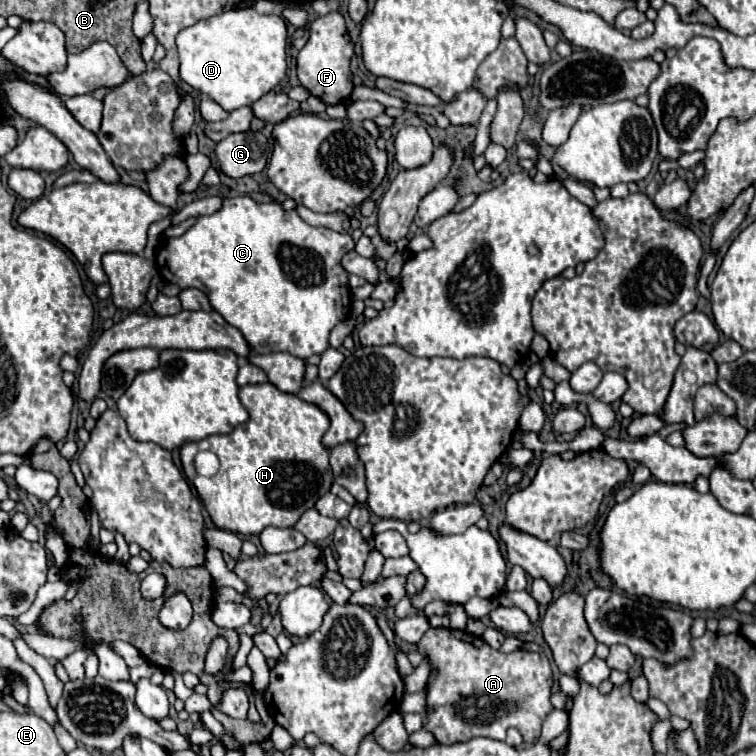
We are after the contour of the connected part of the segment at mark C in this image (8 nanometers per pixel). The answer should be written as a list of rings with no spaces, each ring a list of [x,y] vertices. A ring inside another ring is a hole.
[[[237,196],[237,198],[225,198],[223,208],[211,216],[199,216],[197,224],[193,228],[189,228],[183,236],[179,238],[169,238],[165,244],[161,244],[161,248],[157,250],[157,268],[159,274],[163,276],[165,282],[177,284],[179,288],[201,288],[209,302],[211,308],[217,310],[231,326],[235,326],[237,330],[243,332],[247,344],[251,346],[253,352],[257,354],[271,354],[271,352],[289,352],[297,358],[307,360],[313,354],[323,354],[329,348],[329,332],[333,326],[337,326],[339,322],[343,322],[349,316],[349,306],[351,306],[351,288],[349,288],[349,276],[347,272],[341,268],[341,256],[345,252],[351,252],[355,246],[353,238],[349,234],[341,234],[341,232],[333,232],[329,228],[315,228],[309,226],[307,222],[303,222],[295,210],[285,212],[277,202],[267,202],[267,204],[257,204],[251,196]],[[289,242],[289,268],[281,266],[281,258],[279,258],[279,250],[283,244]]]

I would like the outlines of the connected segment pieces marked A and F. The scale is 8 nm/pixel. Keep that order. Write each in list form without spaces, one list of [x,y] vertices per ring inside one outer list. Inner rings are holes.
[[[429,628],[419,640],[417,650],[419,654],[429,658],[431,670],[435,672],[435,678],[427,692],[427,716],[423,728],[431,732],[439,744],[455,744],[475,736],[505,740],[505,732],[509,726],[521,732],[525,744],[533,744],[539,740],[543,718],[553,710],[550,702],[553,674],[545,654],[525,652],[523,648],[511,654],[503,654],[491,648],[483,638],[469,634],[467,630],[453,630],[453,628]]]
[[[331,12],[327,16],[315,18],[311,22],[309,40],[297,54],[297,76],[301,84],[325,104],[339,104],[349,100],[353,92],[353,82],[349,78],[349,64],[353,52],[353,42],[349,40],[345,18],[341,16],[341,12]]]

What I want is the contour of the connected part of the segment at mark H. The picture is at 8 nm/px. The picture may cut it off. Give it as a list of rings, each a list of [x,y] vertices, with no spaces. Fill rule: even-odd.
[[[269,382],[239,388],[239,400],[249,412],[249,420],[229,434],[185,442],[179,450],[183,472],[195,484],[217,528],[237,534],[259,534],[265,526],[291,528],[331,488],[329,450],[321,444],[329,418],[315,404],[285,394]],[[201,450],[213,450],[221,460],[219,472],[211,478],[195,472],[193,458]]]

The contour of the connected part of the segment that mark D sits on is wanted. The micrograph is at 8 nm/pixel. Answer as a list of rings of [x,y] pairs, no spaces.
[[[233,8],[223,14],[199,20],[197,24],[185,28],[177,36],[179,60],[181,60],[181,80],[191,88],[207,94],[225,110],[237,110],[241,106],[255,104],[263,94],[273,90],[287,72],[287,26],[281,16],[263,16],[253,8]]]

